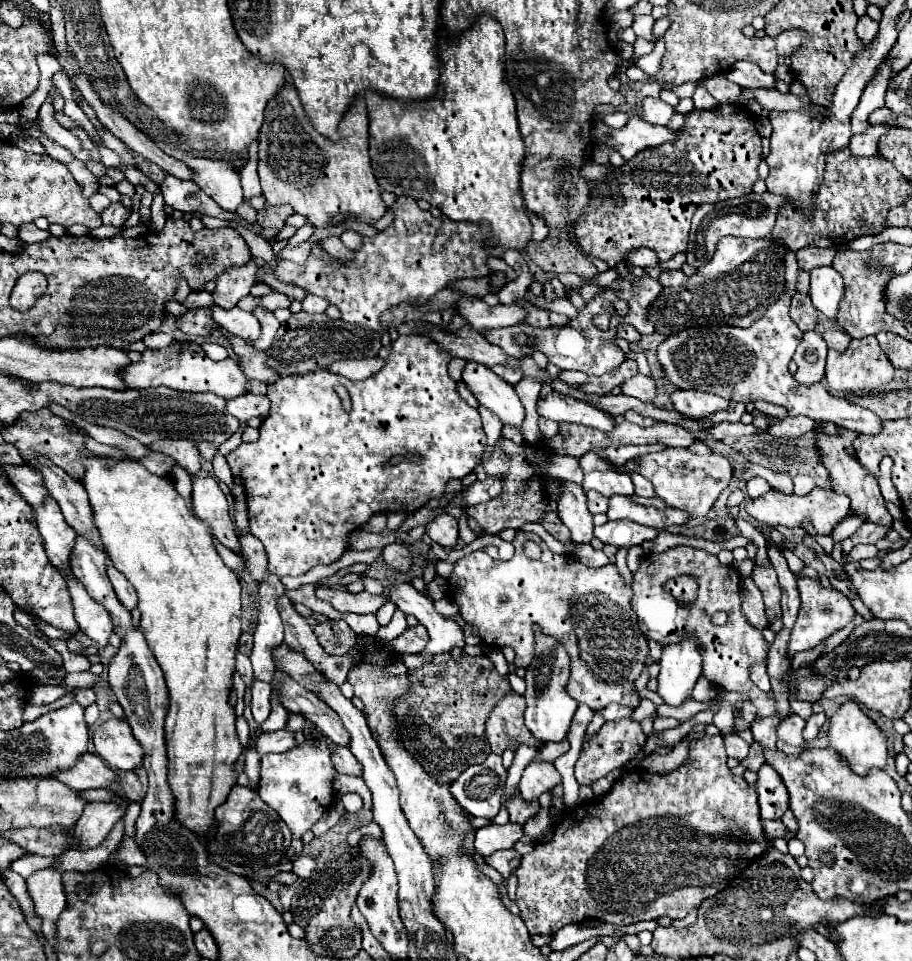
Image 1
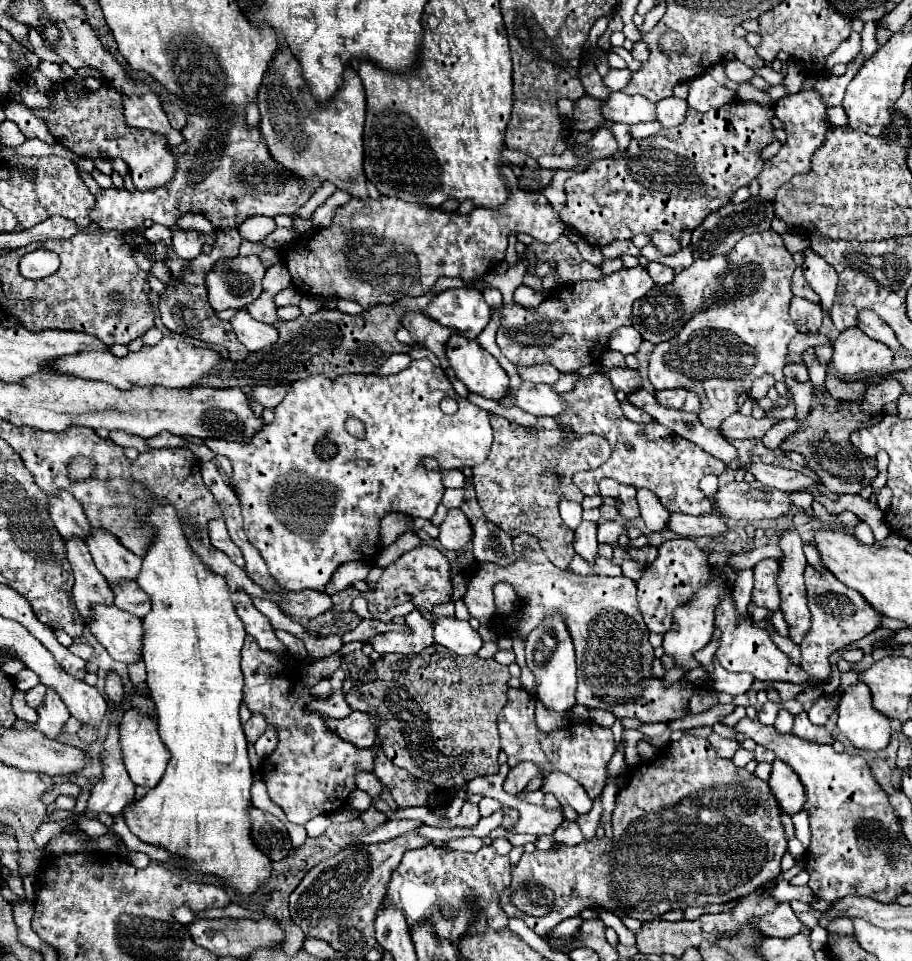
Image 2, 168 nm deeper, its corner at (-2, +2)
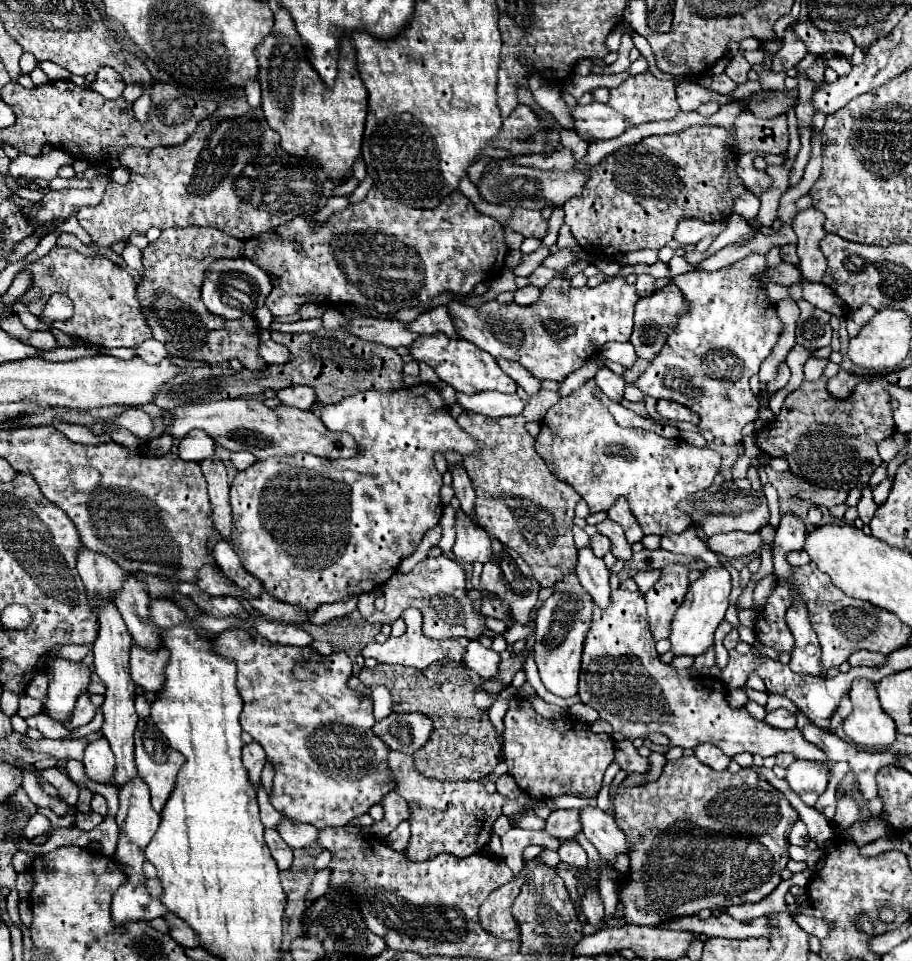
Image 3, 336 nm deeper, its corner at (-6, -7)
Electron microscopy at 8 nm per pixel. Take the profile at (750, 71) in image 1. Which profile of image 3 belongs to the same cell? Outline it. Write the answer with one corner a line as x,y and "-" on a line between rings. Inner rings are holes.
723,73
723,75
713,77
711,89
713,89
715,93
733,93
733,91
737,89
737,83
735,83
731,77
727,77
727,75

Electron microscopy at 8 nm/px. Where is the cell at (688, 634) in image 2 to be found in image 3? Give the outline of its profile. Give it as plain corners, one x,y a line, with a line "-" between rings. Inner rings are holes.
725,567
721,569
705,569
703,575
691,583
689,593
685,595
685,601
675,613
675,619
671,623
671,653
673,655
691,655
697,657
705,653
709,647
713,647
713,635
719,623
725,617
729,603
729,591
731,591
731,575

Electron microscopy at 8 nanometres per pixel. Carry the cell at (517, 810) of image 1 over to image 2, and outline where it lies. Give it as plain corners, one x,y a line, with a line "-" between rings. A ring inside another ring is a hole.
509,688
507,704
499,714
499,736
501,736
501,750
507,754
507,764
515,768
519,762
535,762
541,770
539,774
527,784
525,792
539,790
541,780
549,772
563,772
575,778
591,798
597,798
607,780
607,762
615,752
611,728
599,726
595,722
589,724
573,724
573,728
561,728
555,732
543,732
535,724
535,696
527,694
521,688

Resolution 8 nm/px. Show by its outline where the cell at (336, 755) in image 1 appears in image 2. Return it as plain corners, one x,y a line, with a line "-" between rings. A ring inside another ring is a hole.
357,774
357,788
361,788
363,792
367,792
371,798
379,798
383,792
383,784
377,780
375,774

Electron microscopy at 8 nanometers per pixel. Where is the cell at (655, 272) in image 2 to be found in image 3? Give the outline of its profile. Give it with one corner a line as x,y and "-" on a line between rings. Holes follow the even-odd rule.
651,275
637,277
637,293
641,293
641,297
651,297
655,291
657,291
655,277
651,277

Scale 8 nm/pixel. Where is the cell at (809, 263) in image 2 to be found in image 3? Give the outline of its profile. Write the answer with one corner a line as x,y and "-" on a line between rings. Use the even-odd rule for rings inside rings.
805,209
797,213
791,227
797,233
797,255
799,255
799,269
801,275
811,283
823,283
827,261
825,255
819,249
821,235
825,235
823,229
823,213
817,213
817,209

